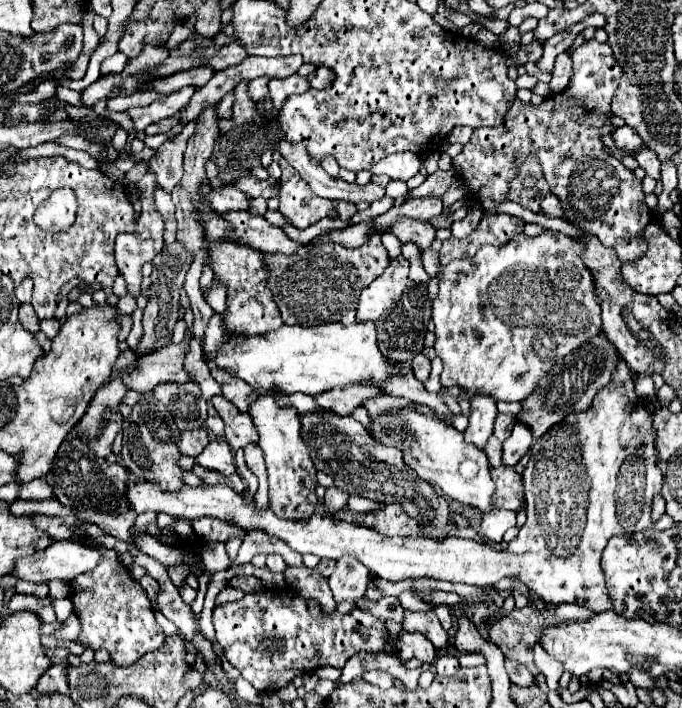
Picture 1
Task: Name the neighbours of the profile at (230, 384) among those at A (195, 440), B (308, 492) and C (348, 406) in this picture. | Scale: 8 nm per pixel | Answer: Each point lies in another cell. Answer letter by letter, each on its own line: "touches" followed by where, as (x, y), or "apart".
A: apart
B: touches (250, 399)
C: apart

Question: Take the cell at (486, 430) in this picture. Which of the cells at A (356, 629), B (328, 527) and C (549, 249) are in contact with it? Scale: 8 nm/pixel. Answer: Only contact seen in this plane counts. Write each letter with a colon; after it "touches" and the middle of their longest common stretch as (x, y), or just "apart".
A: apart
B: apart
C: touches (483, 393)

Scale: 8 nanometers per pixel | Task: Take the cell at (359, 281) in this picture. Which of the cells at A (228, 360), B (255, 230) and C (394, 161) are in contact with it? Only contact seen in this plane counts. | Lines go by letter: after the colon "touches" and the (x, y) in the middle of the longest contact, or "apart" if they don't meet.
A: touches (310, 325)
B: touches (284, 254)
C: apart

